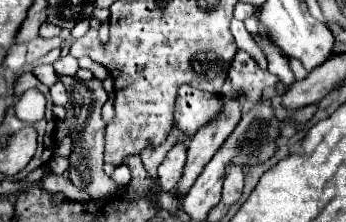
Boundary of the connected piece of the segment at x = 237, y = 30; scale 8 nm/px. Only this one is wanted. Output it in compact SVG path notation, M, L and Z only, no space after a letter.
M237 19L231 21L231 33L235 37L237 49L239 51L247 51L261 69L267 69L267 59L265 59L263 49L257 45L257 41L251 37L251 33L245 29L245 25L241 21L237 21Z

